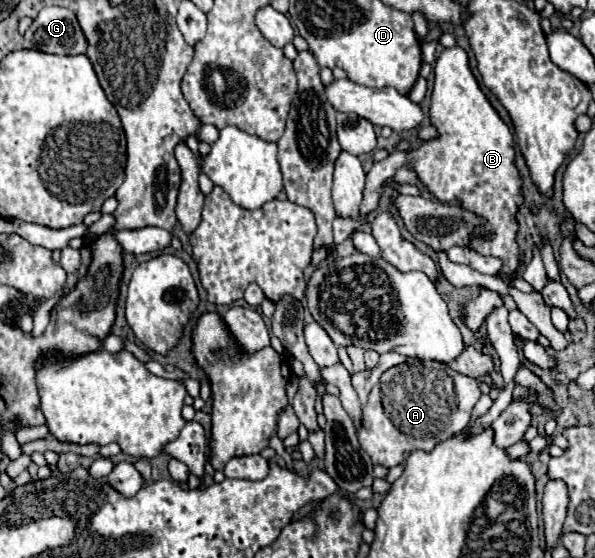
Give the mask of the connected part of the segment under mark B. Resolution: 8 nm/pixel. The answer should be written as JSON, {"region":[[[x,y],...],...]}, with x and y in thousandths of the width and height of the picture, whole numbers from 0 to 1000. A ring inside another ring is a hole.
{"region":[[[765,82],[745,90],[731,115],[731,154],[724,168],[721,211],[734,229],[734,247],[714,251],[691,272],[657,272],[647,287],[627,294],[624,308],[617,312],[607,380],[620,384],[634,369],[644,344],[640,333],[664,312],[664,305],[677,297],[691,301],[734,358],[771,358],[778,376],[788,376],[815,394],[812,405],[795,412],[788,444],[808,459],[839,462],[845,480],[835,495],[855,509],[872,477],[872,441],[866,430],[872,398],[866,387],[879,366],[879,323],[866,297],[862,240],[808,165],[798,136],[788,125],[785,93],[778,86]],[[818,419],[829,419],[829,427],[815,430]]]}

